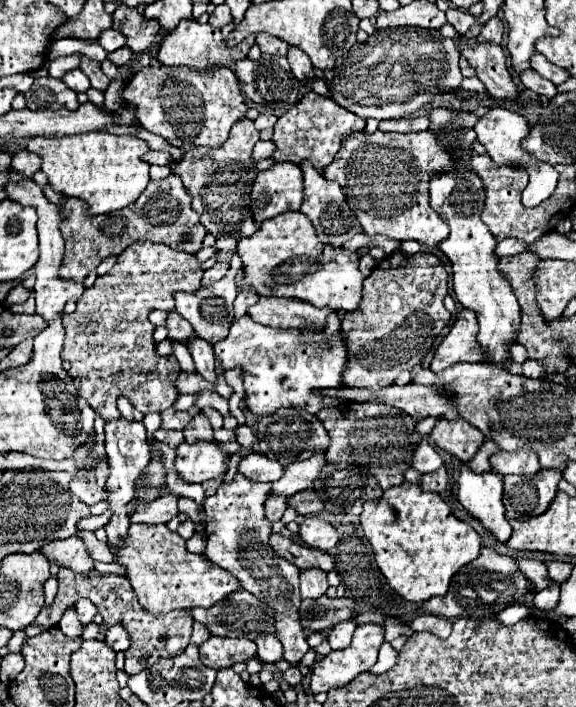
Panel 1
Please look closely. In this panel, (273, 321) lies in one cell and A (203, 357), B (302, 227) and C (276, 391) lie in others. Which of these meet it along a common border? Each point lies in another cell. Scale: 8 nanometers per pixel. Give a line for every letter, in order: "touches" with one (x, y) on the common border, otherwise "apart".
A: apart
B: touches (300, 299)
C: touches (290, 327)

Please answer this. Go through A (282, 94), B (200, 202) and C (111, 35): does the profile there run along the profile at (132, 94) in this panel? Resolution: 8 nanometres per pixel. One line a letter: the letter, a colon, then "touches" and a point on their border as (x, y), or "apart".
A: touches (238, 83)
B: touches (221, 144)
C: apart

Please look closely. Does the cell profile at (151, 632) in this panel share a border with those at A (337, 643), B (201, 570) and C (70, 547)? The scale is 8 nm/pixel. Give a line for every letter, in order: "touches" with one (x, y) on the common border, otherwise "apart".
A: apart
B: touches (144, 607)
C: touches (75, 570)

